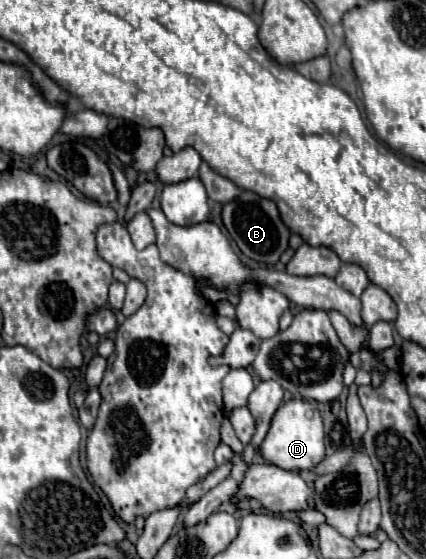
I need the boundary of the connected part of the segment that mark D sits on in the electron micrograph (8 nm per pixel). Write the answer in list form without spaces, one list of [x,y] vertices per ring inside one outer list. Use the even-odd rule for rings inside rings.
[[[300,398],[282,404],[272,418],[272,426],[260,446],[260,454],[266,462],[276,464],[278,468],[284,470],[292,470],[292,472],[314,470],[326,456],[324,426],[322,426],[320,412],[314,408],[314,404]]]

